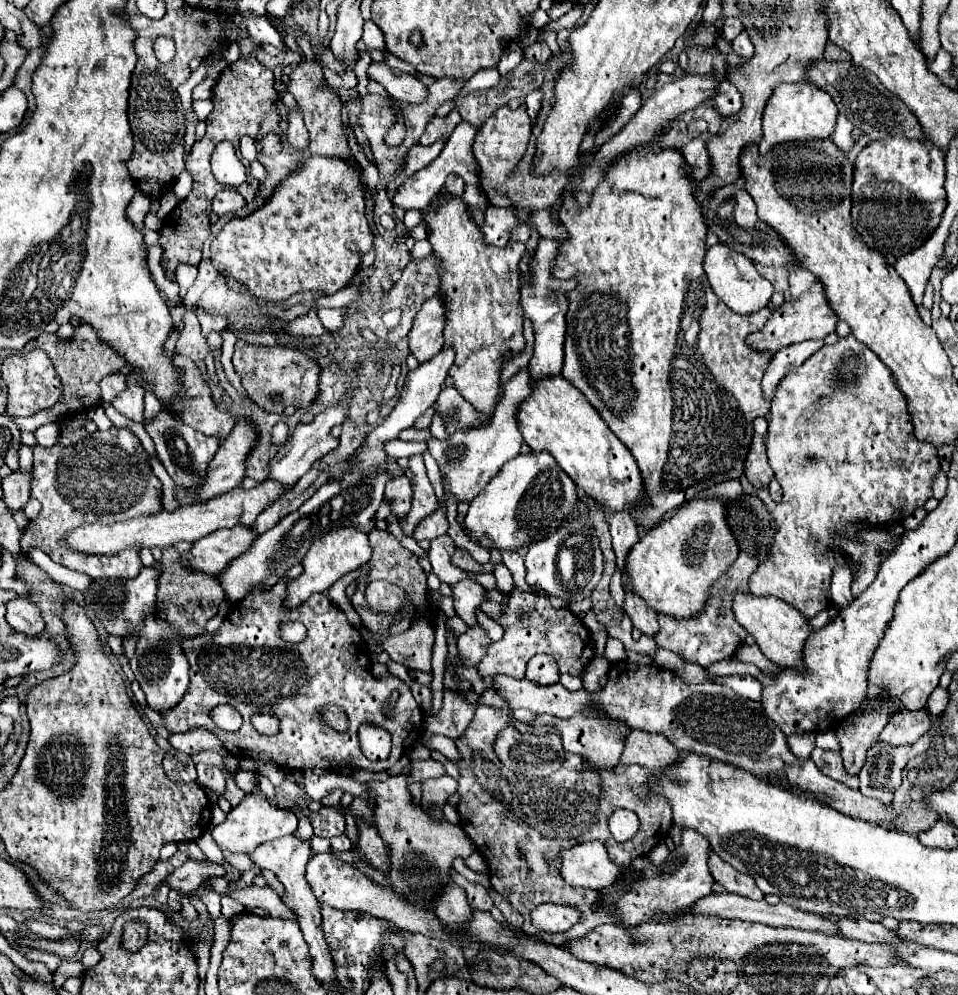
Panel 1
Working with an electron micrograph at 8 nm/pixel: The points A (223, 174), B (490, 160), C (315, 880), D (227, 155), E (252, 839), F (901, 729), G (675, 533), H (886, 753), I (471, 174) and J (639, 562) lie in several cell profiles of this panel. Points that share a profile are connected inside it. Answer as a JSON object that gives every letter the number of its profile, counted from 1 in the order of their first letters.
{"A":1,"B":2,"C":3,"D":1,"E":4,"F":5,"G":6,"H":7,"I":8,"J":6}

